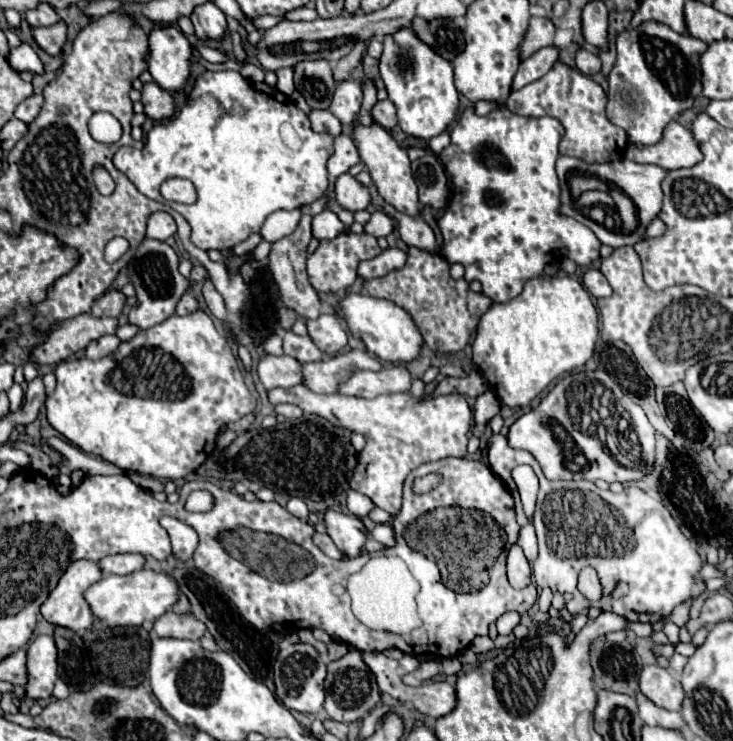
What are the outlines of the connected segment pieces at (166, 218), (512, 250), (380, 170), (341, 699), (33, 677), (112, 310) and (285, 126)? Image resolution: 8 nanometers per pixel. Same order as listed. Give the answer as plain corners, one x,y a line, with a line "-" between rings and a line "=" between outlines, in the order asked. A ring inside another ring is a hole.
154,212
148,218
148,228
146,228
146,238
154,240
168,240
176,232
176,222
168,212
=
472,108
464,110
452,128
452,142
440,152
440,160
452,178
454,190
450,204
438,220
444,244
442,256
454,264
460,262
466,268
464,280
478,280
482,292
492,302
508,302
522,292
522,286
530,278
544,274
544,266
552,256
568,256
578,266
590,266
598,260
600,242
596,234
582,226
578,220
560,214
560,184
554,170
558,144
564,134
564,126
550,116
524,118
512,114
508,108
498,108
488,116
476,116
=
354,120
354,124
352,124
352,138
354,138
356,146
358,146
360,158
366,164
366,170
370,172
372,182
376,184
378,194
382,196
382,200
386,204
394,206
402,214
418,216
418,212
420,212
418,188
416,188
414,176
412,176
412,168
408,166
406,150
392,138
392,134
388,130
384,130
376,122
372,122
370,126
364,126
358,120
=
350,648
350,652
340,660
328,664
328,676
324,680
324,688
326,688
324,710
336,722
346,722
346,724
358,722
380,702
380,688
376,684
376,678
372,670
362,662
360,652
354,648
=
38,636
28,646
28,682
24,686
26,698
46,700
52,696
54,682
58,678
56,646
52,636
=
106,292
106,294
102,294
96,302
94,302
94,306
92,306
92,310
90,310
90,316
94,316
94,318
106,318
106,316
118,316
120,314
120,310
122,310
122,306
124,306
124,294
122,292
=
206,70
194,82
186,104
166,122
156,124
142,150
122,146
114,154
114,166
148,198
166,202
160,194
160,184
166,178
188,178
198,192
194,204
168,202
180,212
192,228
192,244
202,250
234,248
250,234
258,232
264,220
276,210
294,210
316,202
328,188
326,162
334,152
334,136
316,134
308,116
276,86
266,82
250,82
236,70

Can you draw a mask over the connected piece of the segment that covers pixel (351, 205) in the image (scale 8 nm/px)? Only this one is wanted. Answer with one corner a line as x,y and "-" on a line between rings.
346,172
346,174
338,176
338,180
336,180
336,200
342,208
346,208
350,212
358,212
368,206
370,192
364,184
360,184
354,176
350,176

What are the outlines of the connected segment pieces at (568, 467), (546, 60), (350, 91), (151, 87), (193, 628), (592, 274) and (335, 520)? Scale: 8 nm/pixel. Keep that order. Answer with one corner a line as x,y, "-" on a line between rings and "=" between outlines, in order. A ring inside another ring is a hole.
578,370
558,380
536,408
522,414
510,426
508,444
530,452
540,462
548,480
626,482
642,478
654,464
654,428
650,426
644,410
632,402
604,370
=
548,46
548,48
538,50
530,58
522,60
520,68
518,68
516,76
514,76
514,82
512,82
512,90
518,90
518,88
542,78
554,66
558,56
560,56
560,50
556,46
=
354,78
342,80
336,86
336,92
334,92
334,98
330,104
330,112
342,124
350,124
356,118
356,114
360,110
360,102
362,102
362,90
364,90
364,84
=
156,82
144,84
144,88
142,88
142,104
144,104
146,116
156,120
156,122
174,114
172,96
166,90
162,90
=
168,610
162,618
154,622
154,632
158,636
170,638
186,638
186,640
200,640
206,632
206,626
194,618
194,614
176,614
=
590,268
586,270
584,278
582,278
582,284
584,288
594,296
594,298
602,298
602,296
610,296
612,294
612,288
608,284
608,280
604,278
604,274
596,268
=
326,510
324,514
326,534
338,546
338,550
346,556
358,556
366,542
366,526
354,514
344,514
336,510

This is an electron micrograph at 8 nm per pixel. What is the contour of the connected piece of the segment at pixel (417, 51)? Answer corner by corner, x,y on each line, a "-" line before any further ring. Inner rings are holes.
412,26
388,34
380,56
380,76
388,90
388,98
398,110
398,124
408,136
430,140
444,132
458,112
458,90
454,86
454,68
438,52
414,34

